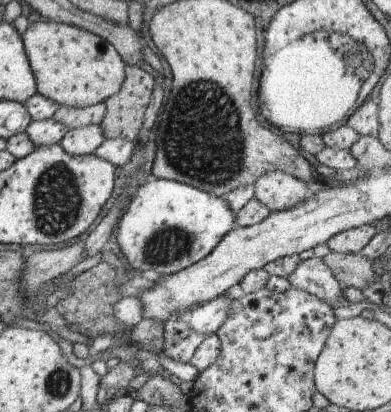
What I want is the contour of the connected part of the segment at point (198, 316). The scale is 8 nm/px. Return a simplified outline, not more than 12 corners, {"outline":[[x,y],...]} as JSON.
{"outline":[[228,292],[193,309],[189,328],[212,335],[227,320]]}

